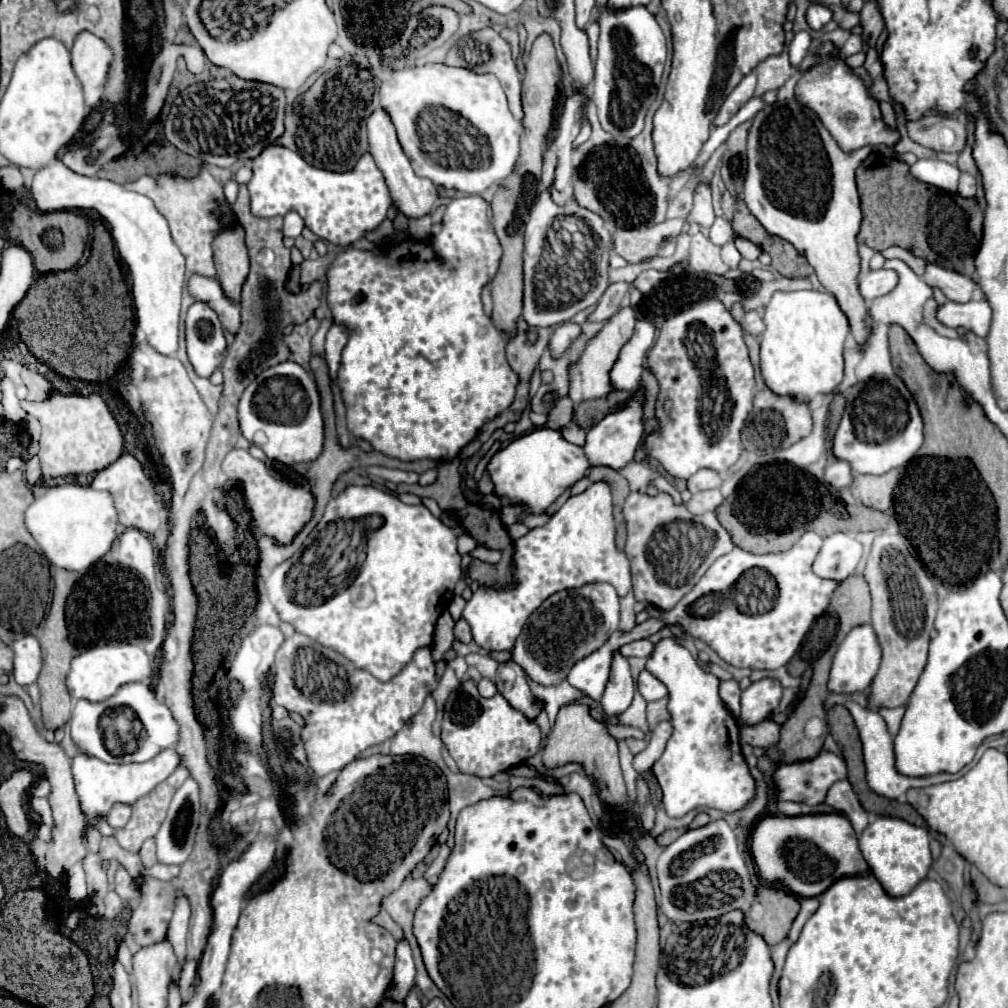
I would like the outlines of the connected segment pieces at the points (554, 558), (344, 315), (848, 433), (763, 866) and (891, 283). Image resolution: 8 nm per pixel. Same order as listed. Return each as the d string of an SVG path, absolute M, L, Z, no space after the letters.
M592 482L582 494L570 496L562 508L550 516L550 520L544 526L532 528L528 534L516 540L516 554L514 554L514 578L516 586L512 590L488 590L478 588L472 598L466 602L466 608L462 612L462 618L468 622L472 640L484 650L506 650L512 652L516 638L520 636L528 616L552 594L568 588L580 588L584 584L592 582L608 582L616 588L618 596L624 598L630 588L630 562L624 552L616 550L614 544L616 526L612 516L612 498L610 498L610 486L608 482Z
M462 196L452 198L446 206L444 218L442 218L442 230L426 240L406 238L402 242L392 244L388 252L382 252L380 248L374 250L356 250L346 248L336 256L332 266L326 270L326 282L328 282L328 308L332 312L334 324L342 324L348 334L348 344L342 350L341 364L338 370L338 386L342 392L342 402L346 406L346 424L348 430L354 436L360 436L372 444L374 450L392 456L402 462L414 462L414 460L452 460L458 456L458 452L470 444L480 428L500 416L512 402L514 392L518 384L518 376L512 372L512 368L506 362L506 340L500 338L500 332L494 328L492 320L482 310L482 288L492 282L492 278L498 272L498 264L502 258L502 246L498 242L498 236L490 224L490 204L482 196Z
M888 376L882 380L868 380L858 382L850 388L846 396L846 410L840 420L840 426L834 434L834 456L840 460L846 460L852 466L852 472L856 474L886 474L892 468L904 466L908 460L916 456L916 452L922 446L922 416L918 410L918 404L914 402L910 390L904 386L904 382L898 376Z
M810 814L796 818L768 816L752 832L752 856L762 880L784 882L800 898L820 896L836 880L868 872L868 864L858 848L858 836L848 818L840 814Z
M888 268L870 270L868 274L860 276L860 294L864 294L866 300L874 300L878 296L888 294L898 284L898 274Z

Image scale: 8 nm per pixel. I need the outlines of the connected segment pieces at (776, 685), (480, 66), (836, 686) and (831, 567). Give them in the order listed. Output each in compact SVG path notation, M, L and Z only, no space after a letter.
M758 680L752 682L750 688L742 692L740 700L740 720L742 726L754 726L766 720L776 708L782 698L782 686L778 680Z
M482 28L478 32L472 32L468 36L462 36L446 54L444 58L444 64L448 66L460 66L460 68L468 68L472 72L478 72L478 74L494 74L504 90L506 90L506 96L508 96L508 104L510 104L510 110L514 114L516 120L522 120L524 112L522 112L522 104L520 104L520 74L516 70L516 62L512 58L512 52L510 52L510 44L492 28Z
M872 624L854 626L842 640L840 648L836 650L832 672L830 672L830 682L828 682L830 692L852 694L852 692L860 692L860 690L868 688L880 668L880 658L882 658L882 646L878 642L878 636L876 636Z
M836 532L824 538L824 546L814 562L814 570L822 578L834 578L842 582L854 574L860 558L862 544L852 536L852 532Z

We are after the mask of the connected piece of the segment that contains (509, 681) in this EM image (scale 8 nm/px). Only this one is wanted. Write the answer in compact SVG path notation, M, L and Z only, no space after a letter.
M508 660L500 664L494 682L498 692L510 702L510 706L520 710L528 720L536 720L536 716L544 708L544 702L532 694L526 674L516 662Z

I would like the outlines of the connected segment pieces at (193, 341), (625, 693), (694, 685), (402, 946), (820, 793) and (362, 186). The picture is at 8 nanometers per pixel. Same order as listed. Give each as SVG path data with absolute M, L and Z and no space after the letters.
M194 302L186 314L186 350L196 374L210 378L220 368L226 354L224 328L212 308L204 302Z
M616 652L614 660L612 660L608 686L604 690L604 698L600 704L602 704L604 712L610 718L614 718L614 716L620 716L630 706L632 696L634 696L634 680L630 676L628 660Z
M664 638L656 644L646 670L666 684L670 696L668 712L674 732L664 754L652 766L664 792L666 814L682 818L702 806L722 812L742 810L756 796L756 780L742 756L740 726L718 694L720 680L704 672L676 638Z
M406 938L398 940L398 948L396 948L396 966L394 966L394 984L392 988L386 992L392 1000L404 1000L408 990L414 986L414 958L412 958L412 950Z
M822 750L812 762L800 762L792 766L780 766L776 770L776 784L780 786L780 800L804 802L818 806L824 802L828 788L846 778L846 762Z
M270 146L252 160L252 170L254 176L248 182L248 190L254 216L272 218L294 210L302 216L306 228L322 240L338 246L348 246L366 232L374 230L392 206L384 174L374 164L370 152L364 152L352 170L338 174L310 166L304 158L300 158L300 154L284 146Z

